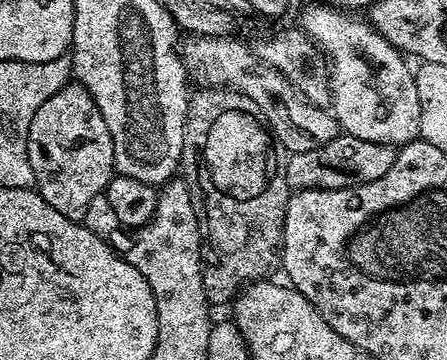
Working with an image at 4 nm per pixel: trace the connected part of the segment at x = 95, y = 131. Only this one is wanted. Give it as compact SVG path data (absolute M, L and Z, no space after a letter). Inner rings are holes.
M77 81L63 85L33 115L33 124L29 124L27 137L29 152L29 168L33 168L35 177L34 189L49 204L49 208L57 208L61 216L74 222L82 222L85 212L89 212L89 204L93 196L103 194L117 171L113 160L113 136L109 136L109 128L105 125L105 116L97 108L93 96Z

